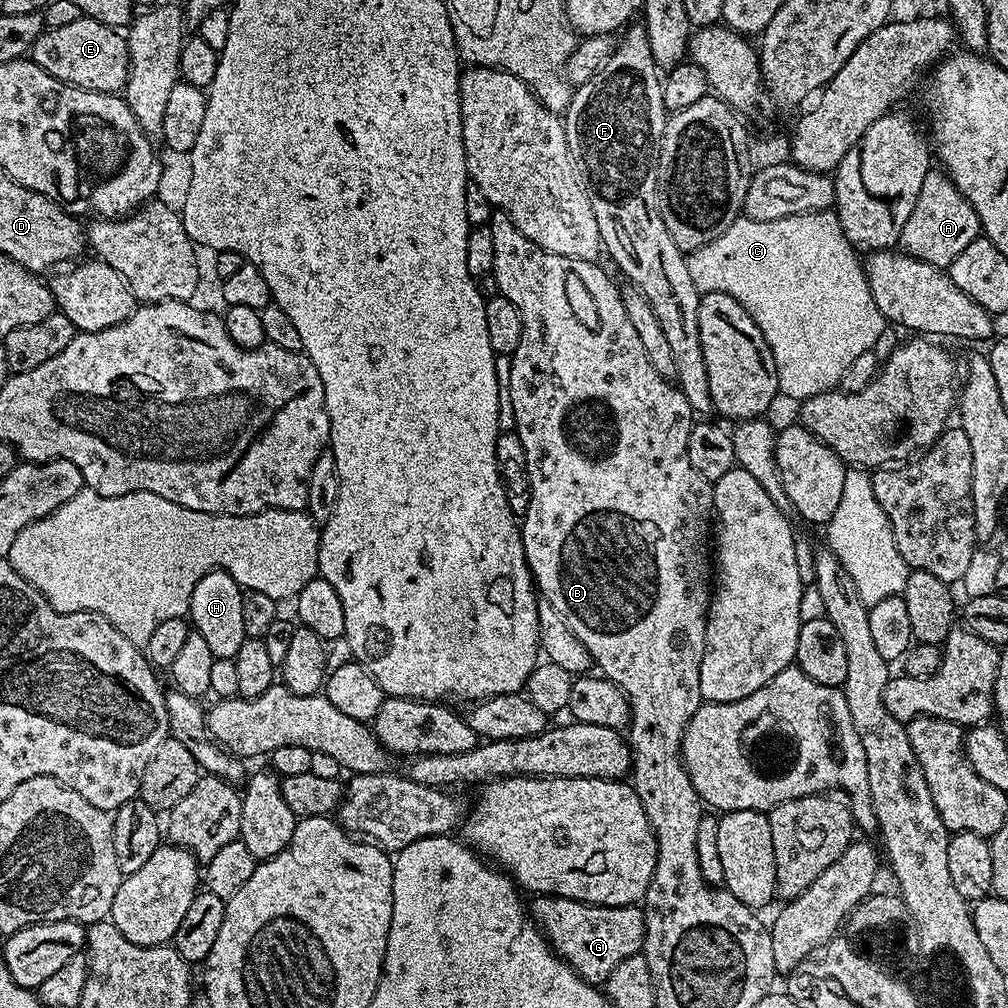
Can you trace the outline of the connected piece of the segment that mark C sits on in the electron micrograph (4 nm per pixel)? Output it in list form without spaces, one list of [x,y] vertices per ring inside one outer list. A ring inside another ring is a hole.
[[[812,211],[794,214],[792,217],[778,218],[776,221],[756,222],[745,218],[737,218],[730,227],[718,238],[706,242],[698,250],[690,253],[690,267],[692,269],[692,281],[696,291],[703,294],[705,292],[721,292],[730,294],[730,298],[737,300],[741,306],[754,318],[758,330],[762,330],[764,340],[768,343],[768,349],[772,355],[772,361],[776,367],[776,387],[781,397],[789,396],[795,402],[809,400],[811,396],[817,396],[823,392],[833,391],[839,385],[842,373],[858,354],[873,351],[880,340],[880,335],[884,332],[886,317],[878,310],[878,306],[872,297],[872,291],[868,285],[868,275],[864,273],[864,264],[858,255],[857,249],[853,248],[840,229],[840,224],[836,220],[835,211]]]

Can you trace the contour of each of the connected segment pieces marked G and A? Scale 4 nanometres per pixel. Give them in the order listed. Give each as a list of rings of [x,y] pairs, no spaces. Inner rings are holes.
[[[536,894],[531,897],[530,916],[542,929],[548,942],[588,984],[599,985],[626,958],[637,955],[644,946],[644,909],[640,906],[611,908],[567,900],[564,896]]]
[[[929,170],[926,178],[922,178],[922,190],[918,190],[918,202],[914,202],[914,210],[910,210],[910,218],[906,218],[906,226],[900,231],[899,247],[903,255],[912,256],[915,260],[947,270],[981,235],[980,219],[976,211],[964,195],[954,186],[954,182],[943,170]]]

